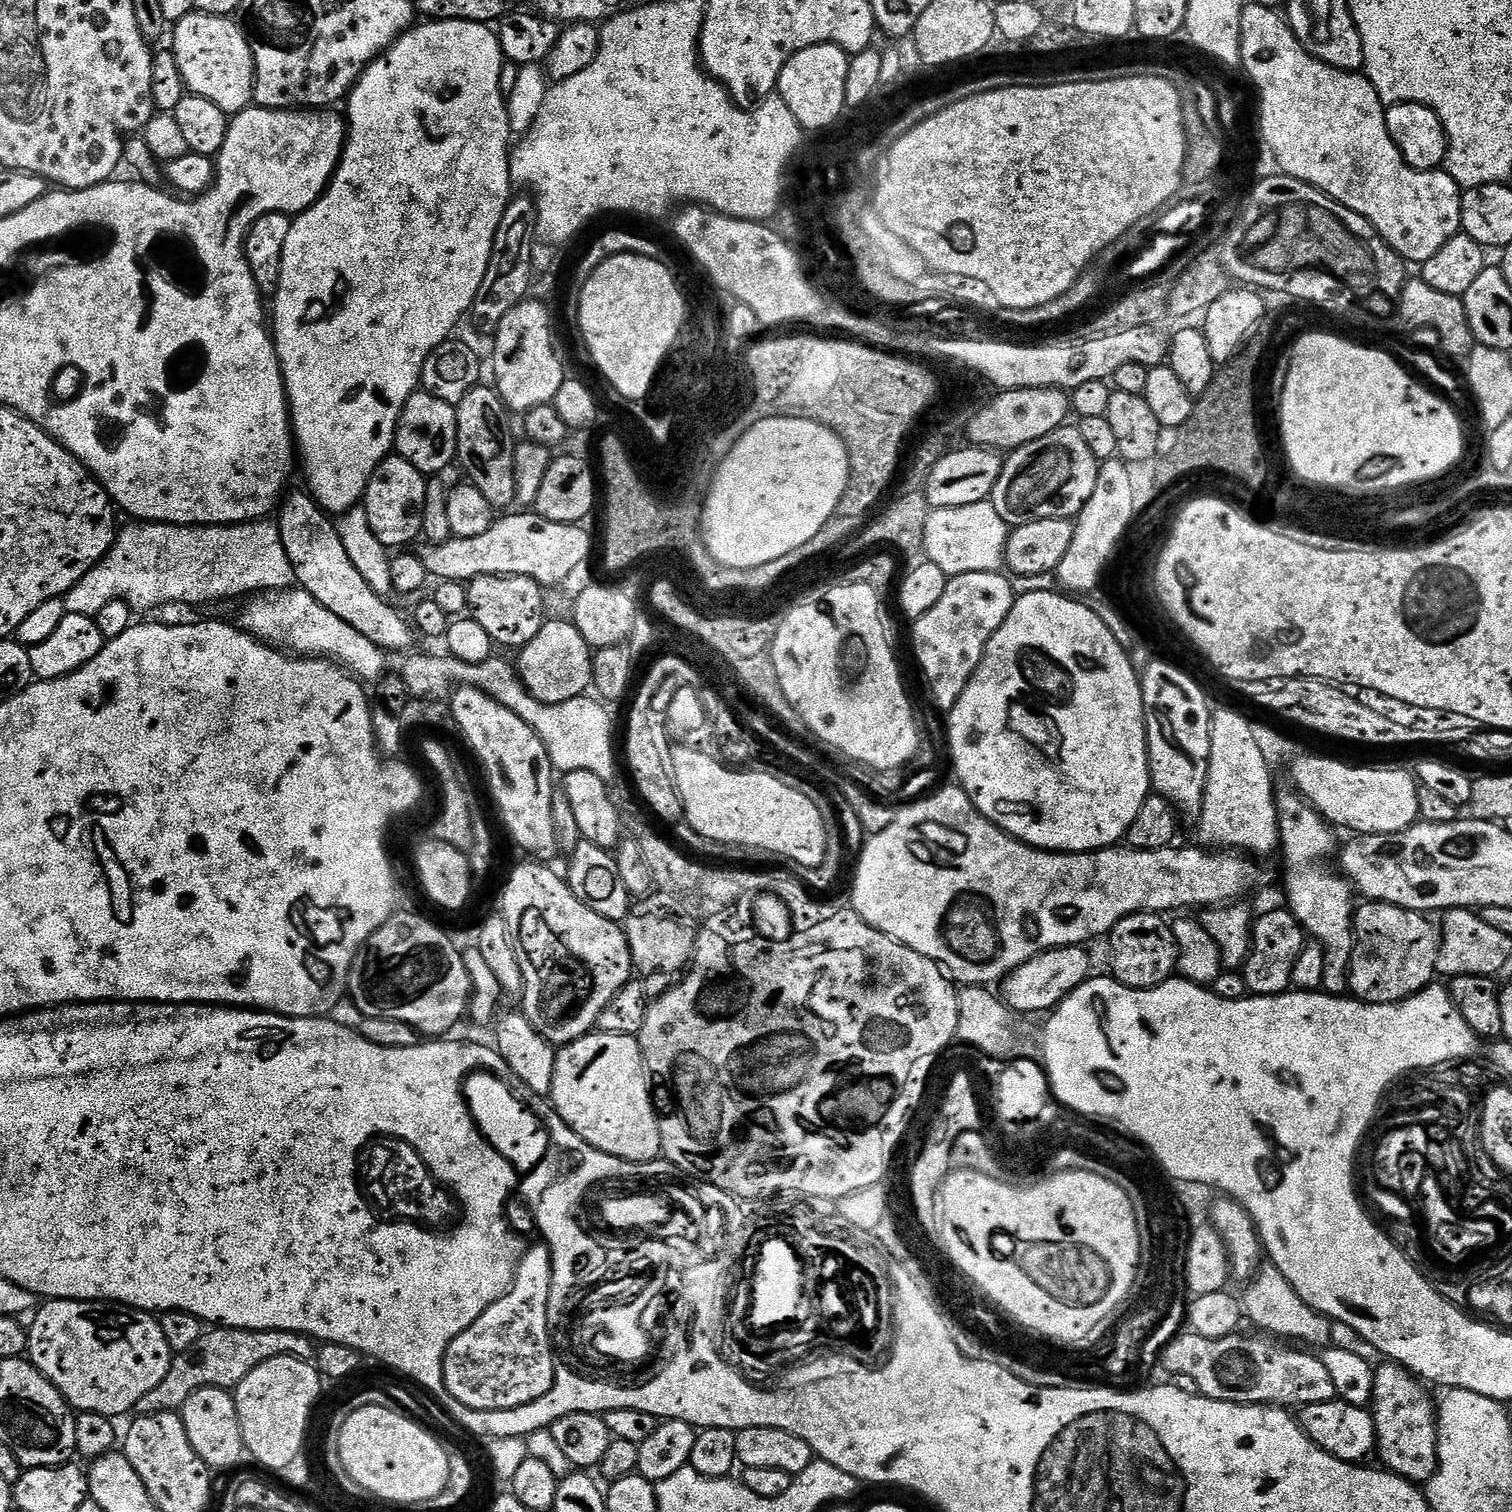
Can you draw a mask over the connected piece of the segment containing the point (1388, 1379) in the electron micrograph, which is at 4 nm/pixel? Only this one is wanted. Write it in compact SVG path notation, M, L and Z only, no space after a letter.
M1384 1362L1381 1368L1375 1369L1374 1386L1372 1387L1372 1398L1370 1411L1372 1421L1376 1427L1376 1452L1385 1469L1401 1476L1403 1480L1410 1480L1413 1484L1420 1486L1431 1480L1439 1464L1438 1450L1436 1449L1436 1421L1438 1419L1438 1408L1428 1397L1429 1389L1417 1377L1413 1376L1406 1368L1400 1367L1395 1362Z

